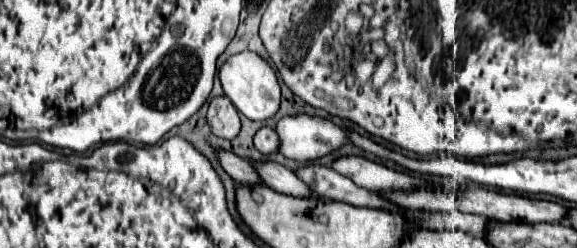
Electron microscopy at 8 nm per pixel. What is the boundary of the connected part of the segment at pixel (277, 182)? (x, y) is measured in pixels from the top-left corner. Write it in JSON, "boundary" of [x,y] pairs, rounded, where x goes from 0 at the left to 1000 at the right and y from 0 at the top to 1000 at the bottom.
{"boundary":[[[438,653],[438,669],[445,677],[456,734],[463,750],[470,750],[477,774],[504,782],[511,798],[518,798],[518,790],[525,790],[525,798],[536,798],[536,790],[542,798],[546,790],[549,798],[549,782],[522,718],[511,710],[511,694],[490,677],[487,661],[480,661],[480,653],[459,653],[459,661]]]}

